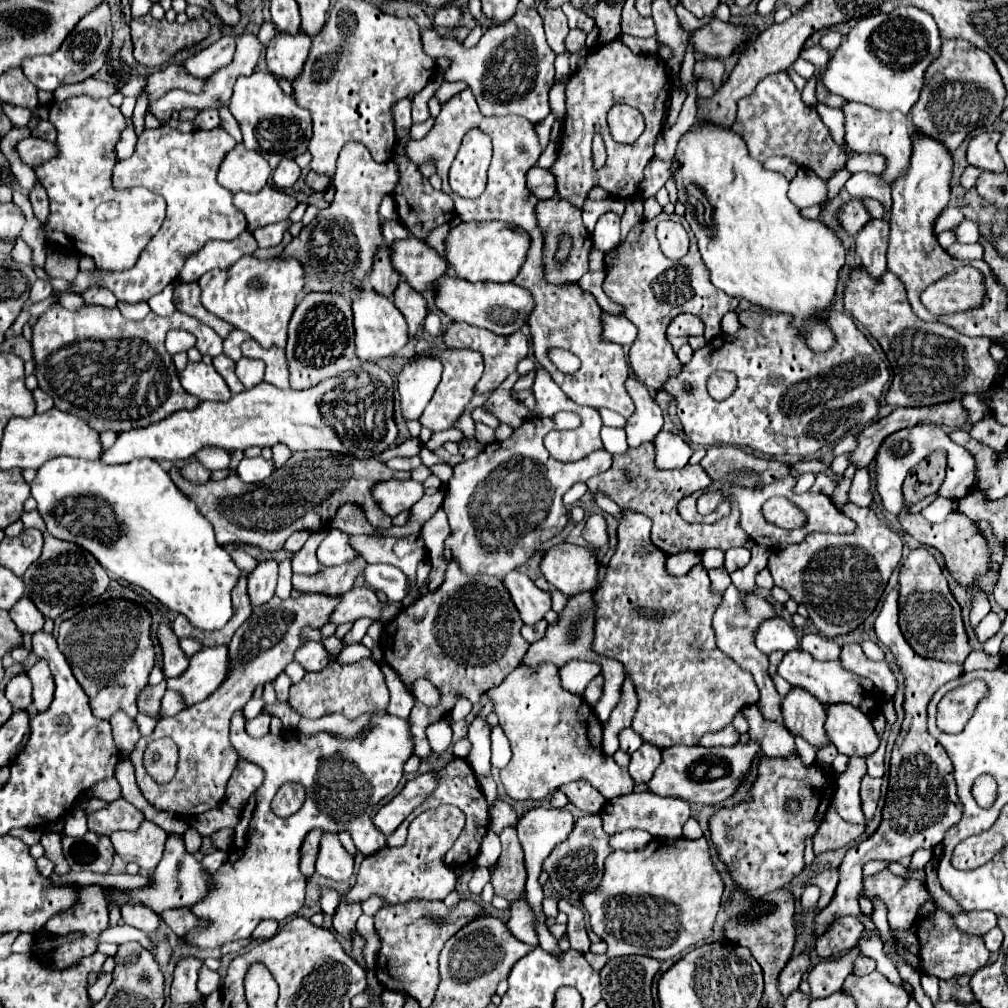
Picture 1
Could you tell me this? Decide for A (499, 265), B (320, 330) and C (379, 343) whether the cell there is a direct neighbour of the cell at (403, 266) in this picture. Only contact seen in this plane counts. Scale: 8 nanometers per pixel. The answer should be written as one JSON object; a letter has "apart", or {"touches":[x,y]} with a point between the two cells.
{"A":{"touches":[446,262]},"B":"apart","C":"apart"}

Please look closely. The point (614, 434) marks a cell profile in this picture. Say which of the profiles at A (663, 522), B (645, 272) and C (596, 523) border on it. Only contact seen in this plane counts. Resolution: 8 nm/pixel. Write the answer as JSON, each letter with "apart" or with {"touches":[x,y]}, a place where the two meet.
{"A":{"touches":[622,453]},"B":"apart","C":"apart"}

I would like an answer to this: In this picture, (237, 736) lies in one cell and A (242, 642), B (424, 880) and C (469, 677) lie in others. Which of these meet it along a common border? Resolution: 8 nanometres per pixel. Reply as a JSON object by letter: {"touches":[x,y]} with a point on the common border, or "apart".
{"A":{"touches":[229,734]},"B":{"touches":[375,851]},"C":{"touches":[410,737]}}

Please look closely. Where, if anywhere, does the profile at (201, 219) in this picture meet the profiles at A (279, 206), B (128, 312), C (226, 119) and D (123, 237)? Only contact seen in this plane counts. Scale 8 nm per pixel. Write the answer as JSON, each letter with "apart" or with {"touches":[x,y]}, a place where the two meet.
{"A":{"touches":[240,210]},"B":{"touches":[133,302]},"C":{"touches":[229,133]},"D":{"touches":[157,230]}}

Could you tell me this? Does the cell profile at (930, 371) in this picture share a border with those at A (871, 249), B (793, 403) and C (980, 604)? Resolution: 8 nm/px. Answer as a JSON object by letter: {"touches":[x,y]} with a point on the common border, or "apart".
{"A":{"touches":[868,274]},"B":{"touches":[890,377]},"C":"apart"}

